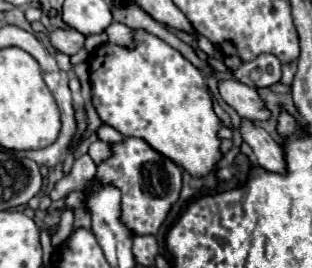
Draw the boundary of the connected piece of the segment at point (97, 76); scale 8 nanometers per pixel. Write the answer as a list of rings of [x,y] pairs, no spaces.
[[[134,29],[134,47],[126,49],[116,43],[104,43],[96,47],[88,55],[90,65],[90,87],[92,87],[92,105],[102,123],[114,127],[124,137],[140,137],[160,155],[172,159],[178,167],[182,167],[192,177],[200,179],[212,173],[220,159],[224,157],[220,151],[218,131],[222,129],[220,117],[214,113],[212,95],[206,89],[204,75],[196,69],[188,59],[184,59],[174,47],[170,47],[160,37]]]

